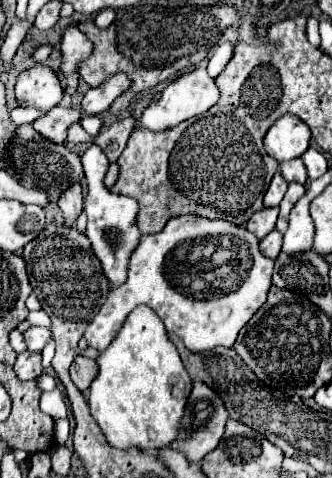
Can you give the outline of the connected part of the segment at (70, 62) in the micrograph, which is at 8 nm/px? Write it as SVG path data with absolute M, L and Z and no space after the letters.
M74 24L68 26L68 30L62 36L62 58L64 64L61 64L59 71L67 80L66 91L73 95L78 88L78 72L76 72L76 64L80 60L85 60L92 53L92 43L88 40L85 34L80 32Z

